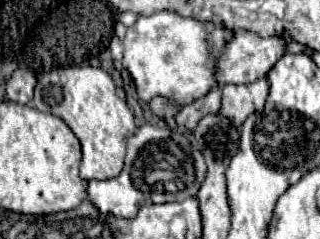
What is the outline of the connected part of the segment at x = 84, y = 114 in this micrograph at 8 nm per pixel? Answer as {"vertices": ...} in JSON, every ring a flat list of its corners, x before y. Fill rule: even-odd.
{"vertices":[[84,62,81,65,58,67,44,73,38,79,34,91,34,107,42,113,52,113,60,117,80,139,82,145,82,165,80,177,90,179,112,179,122,171,126,141,136,131,134,115,126,101,116,95,112,77,101,68]]}

